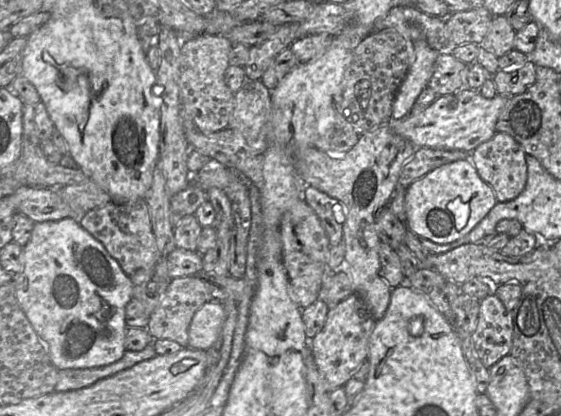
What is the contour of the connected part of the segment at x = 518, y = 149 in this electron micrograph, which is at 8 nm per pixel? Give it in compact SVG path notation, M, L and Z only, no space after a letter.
M496 132L492 138L481 143L472 151L472 160L479 176L494 190L497 202L517 197L527 182L526 152L522 145L505 132Z

